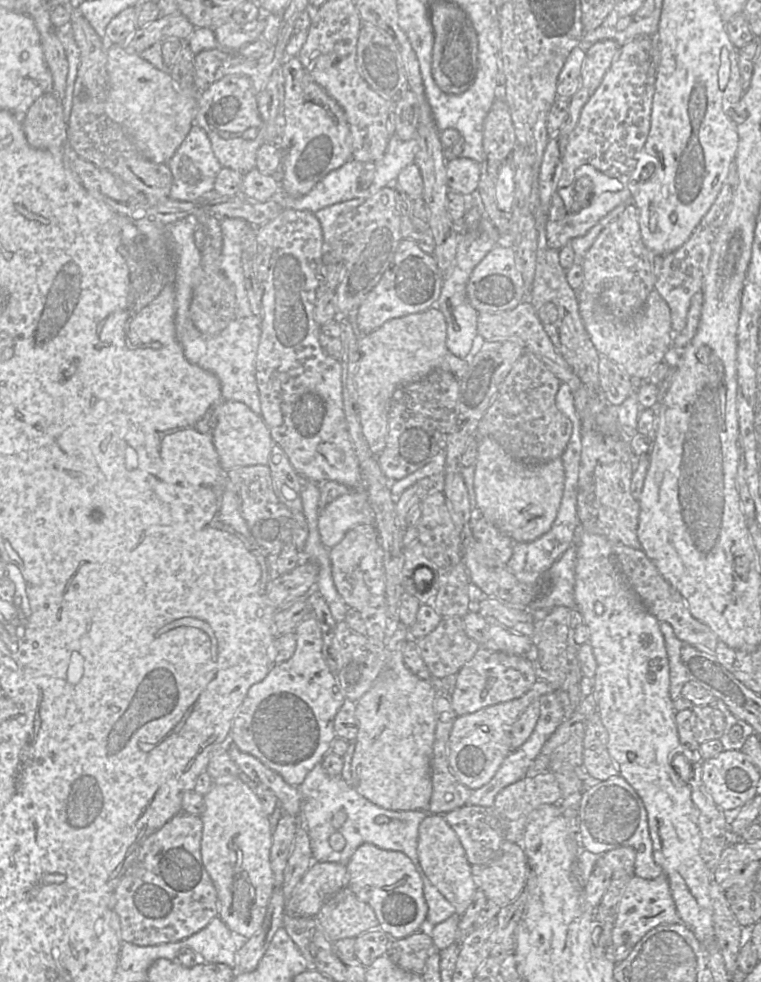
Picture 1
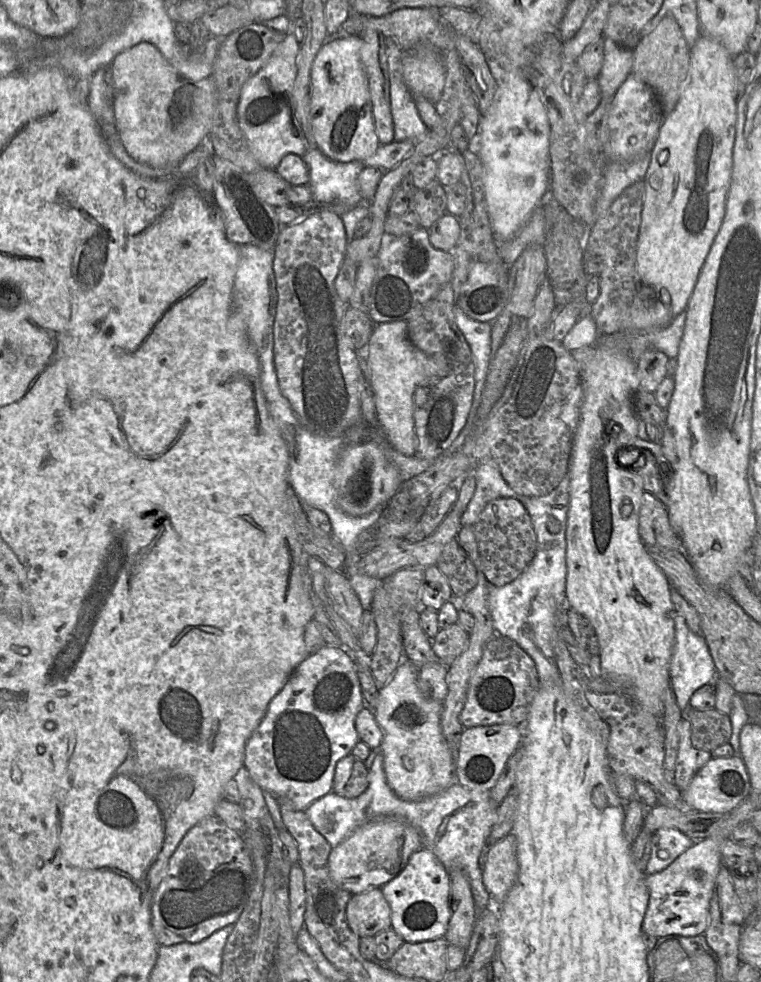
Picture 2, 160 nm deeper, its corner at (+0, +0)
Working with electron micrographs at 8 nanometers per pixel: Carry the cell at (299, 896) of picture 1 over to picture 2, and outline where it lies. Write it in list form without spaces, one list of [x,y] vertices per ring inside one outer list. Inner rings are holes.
[[[380,818],[359,826],[345,840],[332,848],[328,858],[331,879],[351,895],[381,888],[395,878],[408,863],[410,856],[423,848],[419,831],[395,819]]]

